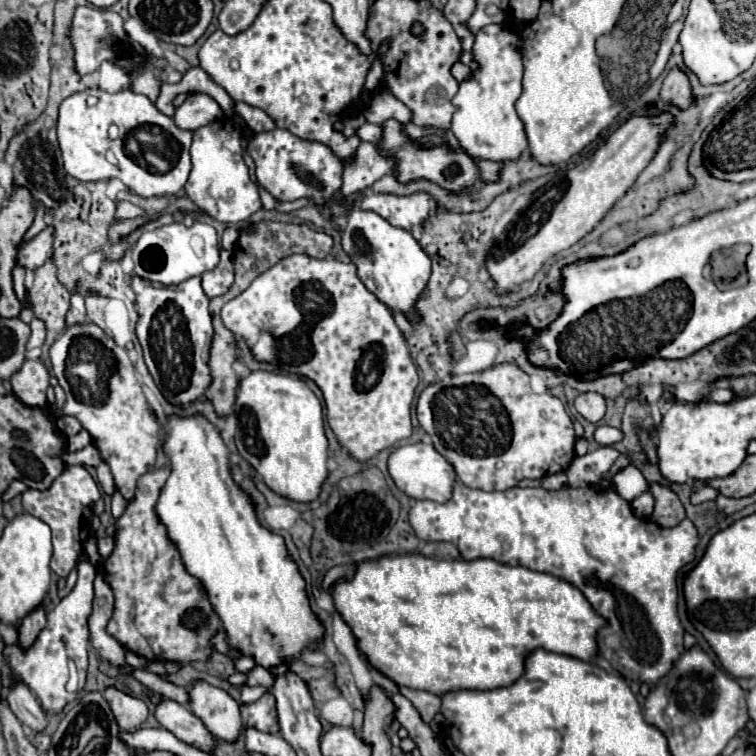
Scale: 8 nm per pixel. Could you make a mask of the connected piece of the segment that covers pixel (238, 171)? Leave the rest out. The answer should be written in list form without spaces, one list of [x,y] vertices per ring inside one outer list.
[[[213,121],[197,129],[197,133],[193,133],[191,163],[193,169],[185,183],[187,197],[199,209],[207,211],[213,219],[223,223],[239,223],[261,209],[259,189],[249,179],[247,165],[243,163],[241,133],[235,129],[231,121]]]

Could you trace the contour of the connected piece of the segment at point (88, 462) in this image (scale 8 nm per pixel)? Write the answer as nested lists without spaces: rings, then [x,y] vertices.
[[[87,445],[81,451],[75,453],[67,453],[65,451],[61,455],[61,459],[65,465],[85,465],[85,467],[97,467],[101,463],[101,455],[97,453],[97,449],[93,445]]]

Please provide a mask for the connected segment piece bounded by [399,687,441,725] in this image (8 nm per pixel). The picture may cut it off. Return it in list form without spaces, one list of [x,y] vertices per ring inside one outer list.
[[[401,687],[399,693],[405,695],[413,703],[413,707],[419,711],[421,719],[427,725],[439,713],[439,707],[441,707],[441,697],[439,695],[433,695],[433,693],[427,693],[427,691],[415,691],[415,689],[409,689],[409,687]]]

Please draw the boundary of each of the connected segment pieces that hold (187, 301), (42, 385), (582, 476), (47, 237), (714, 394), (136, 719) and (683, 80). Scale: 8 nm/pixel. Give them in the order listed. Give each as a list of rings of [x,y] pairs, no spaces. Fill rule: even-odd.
[[[133,277],[131,289],[137,295],[137,339],[143,347],[147,369],[163,397],[179,409],[187,409],[193,401],[205,399],[211,385],[209,349],[213,327],[207,309],[209,297],[201,287],[201,277],[191,277],[189,281],[171,287],[153,285],[147,279]]]
[[[25,361],[11,377],[13,393],[29,407],[45,407],[45,391],[49,387],[49,373],[41,361]]]
[[[597,447],[595,451],[589,451],[583,457],[575,457],[573,463],[569,465],[569,469],[565,471],[569,485],[571,487],[597,485],[618,457],[619,451],[613,447]]]
[[[47,227],[33,241],[21,245],[17,265],[21,265],[27,271],[37,271],[51,257],[51,245],[53,245],[53,229]]]
[[[713,387],[711,393],[709,393],[709,397],[715,403],[731,403],[735,399],[735,395],[727,387]]]
[[[107,687],[103,691],[105,699],[109,701],[113,715],[117,717],[117,723],[123,731],[135,731],[149,715],[147,703],[143,699],[137,699],[121,689],[115,687]]]
[[[677,67],[669,71],[661,87],[661,99],[665,103],[673,103],[679,107],[687,107],[691,103],[691,83],[685,71]]]

